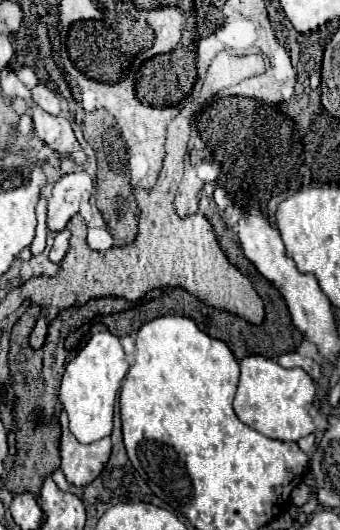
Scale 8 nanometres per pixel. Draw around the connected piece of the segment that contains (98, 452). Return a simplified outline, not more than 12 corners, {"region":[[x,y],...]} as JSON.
{"region":[[60,415],[62,465],[70,485],[92,483],[110,457],[110,439],[82,445]]}

